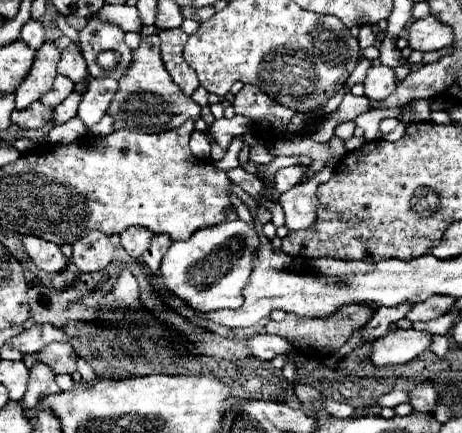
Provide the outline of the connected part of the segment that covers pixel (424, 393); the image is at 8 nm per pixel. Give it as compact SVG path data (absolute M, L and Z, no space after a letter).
M421 382L409 392L409 404L423 414L435 412L435 400L437 400L437 392L431 382Z

